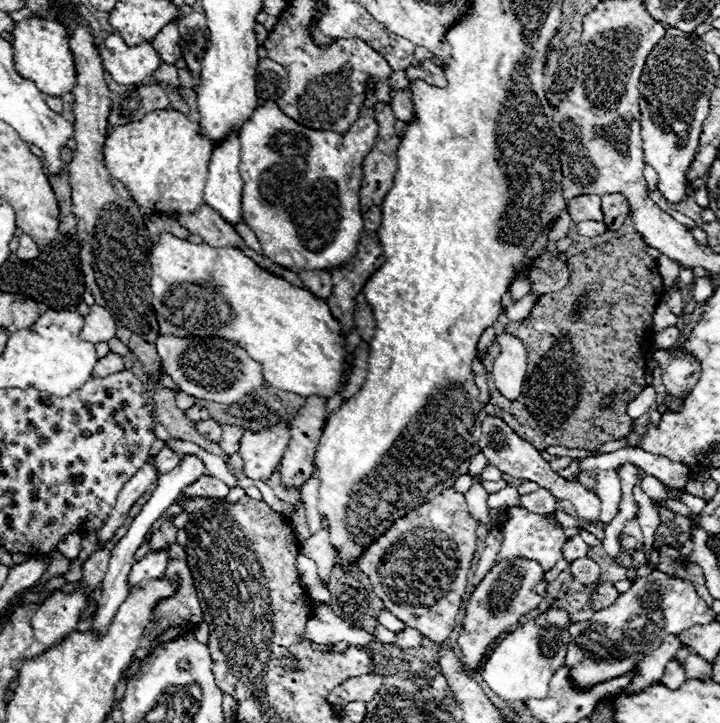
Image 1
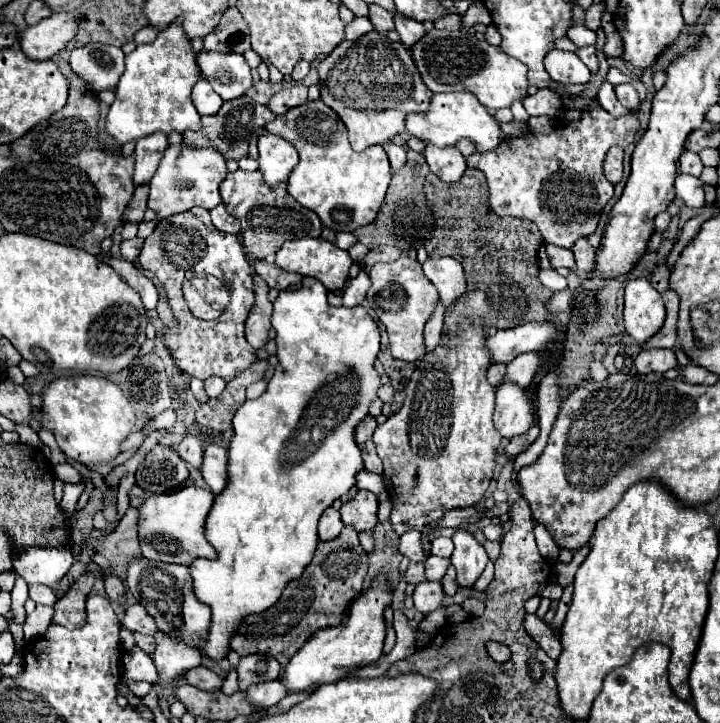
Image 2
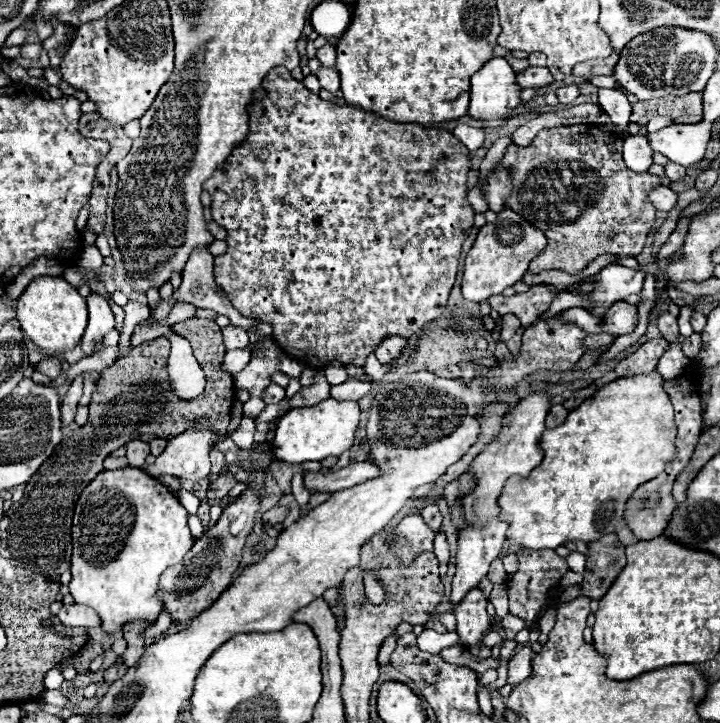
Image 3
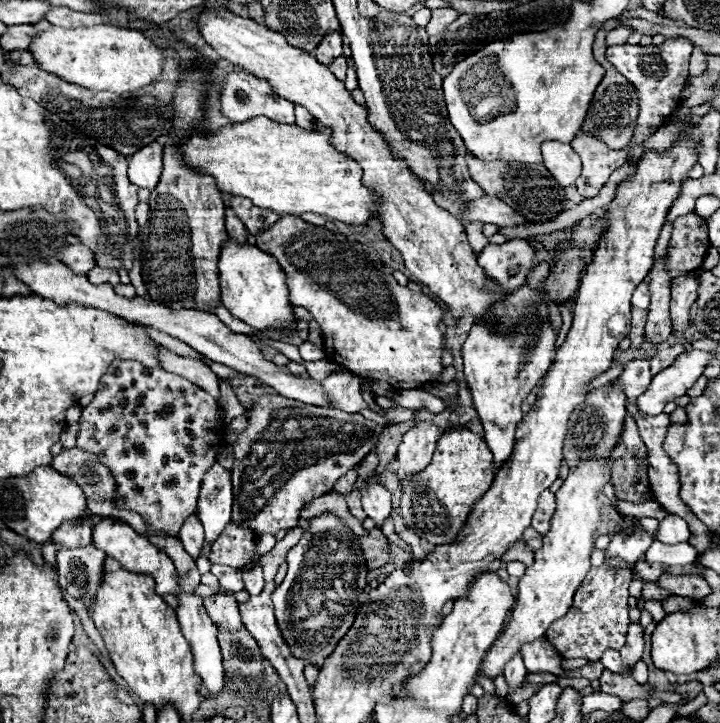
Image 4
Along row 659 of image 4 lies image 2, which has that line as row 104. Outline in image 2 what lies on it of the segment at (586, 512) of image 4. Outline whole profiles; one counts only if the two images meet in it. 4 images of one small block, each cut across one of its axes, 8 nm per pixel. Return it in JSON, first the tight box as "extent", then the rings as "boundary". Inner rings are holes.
{"extent":[412,30,528,108],"boundary":[[[430,30],[412,46],[412,58],[428,90],[436,92],[472,92],[486,108],[510,108],[514,100],[528,96],[528,66],[488,44],[468,30]]]}

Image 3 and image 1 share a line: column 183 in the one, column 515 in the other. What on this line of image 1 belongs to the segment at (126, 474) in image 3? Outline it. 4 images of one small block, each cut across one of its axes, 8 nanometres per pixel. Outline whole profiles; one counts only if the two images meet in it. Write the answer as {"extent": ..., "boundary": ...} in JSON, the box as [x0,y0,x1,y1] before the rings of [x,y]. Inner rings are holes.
{"extent":[496,508,570,572],"boundary":[[[508,508],[508,520],[500,526],[500,532],[504,536],[500,544],[500,552],[496,556],[496,564],[504,560],[524,558],[524,560],[536,560],[544,572],[552,570],[558,560],[562,560],[562,546],[570,540],[564,536],[564,526],[556,520],[554,514],[534,514],[526,508]]]}

